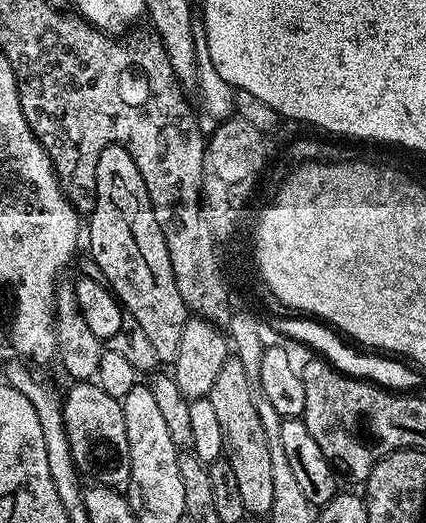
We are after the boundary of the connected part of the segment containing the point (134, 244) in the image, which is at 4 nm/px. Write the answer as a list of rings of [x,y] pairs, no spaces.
[[[108,145],[98,155],[96,168],[96,206],[86,221],[86,245],[92,248],[92,261],[100,268],[99,276],[106,282],[120,305],[142,325],[147,338],[161,362],[172,364],[176,361],[182,331],[190,316],[186,303],[178,291],[174,279],[174,267],[170,263],[170,251],[162,235],[162,227],[154,215],[142,171],[134,163],[127,145]]]

